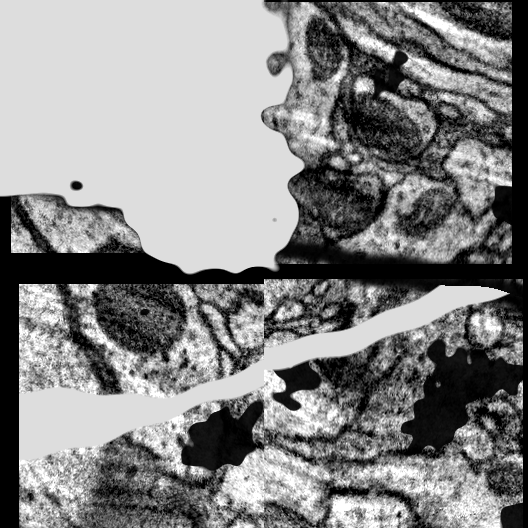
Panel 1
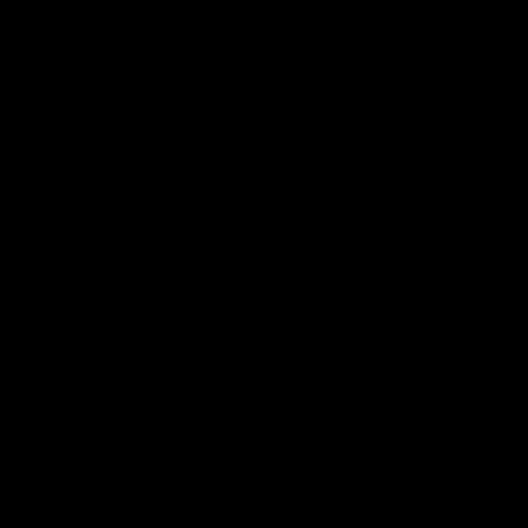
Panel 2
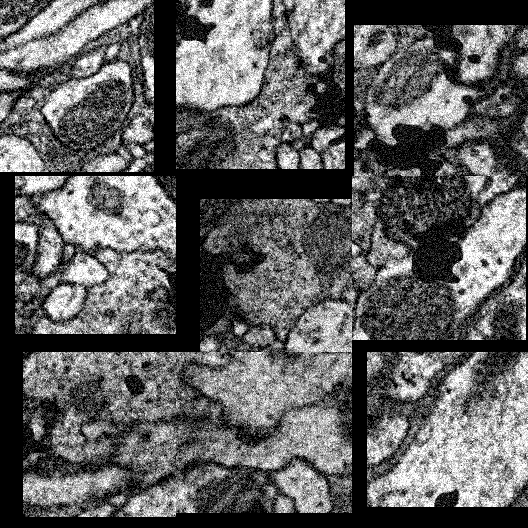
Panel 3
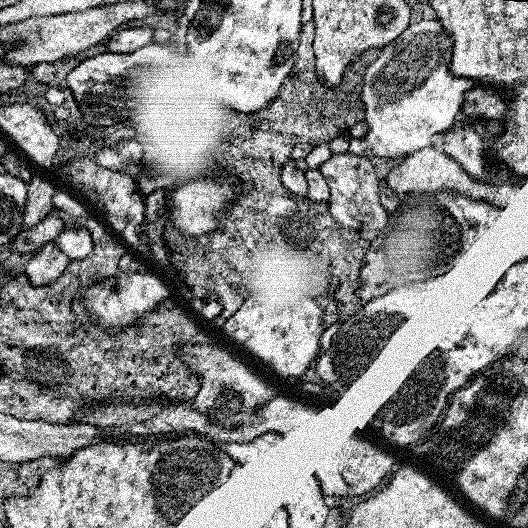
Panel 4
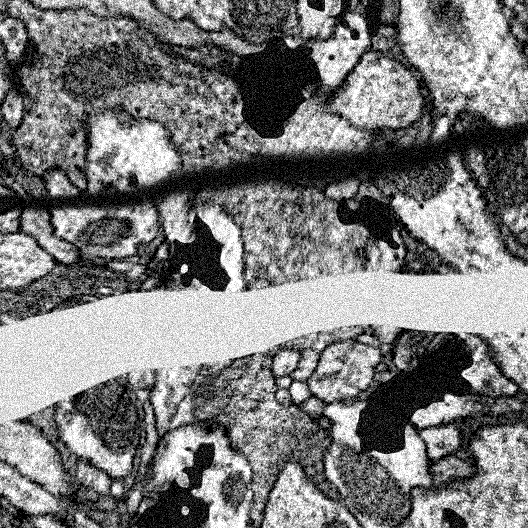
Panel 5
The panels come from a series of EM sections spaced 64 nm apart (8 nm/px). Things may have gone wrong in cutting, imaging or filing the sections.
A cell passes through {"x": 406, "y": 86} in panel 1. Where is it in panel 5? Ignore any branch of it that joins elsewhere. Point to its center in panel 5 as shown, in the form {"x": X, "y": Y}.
{"x": 88, "y": 475}

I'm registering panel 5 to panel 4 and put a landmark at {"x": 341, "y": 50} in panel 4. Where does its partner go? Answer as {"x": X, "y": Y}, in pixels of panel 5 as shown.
{"x": 298, "y": 492}

